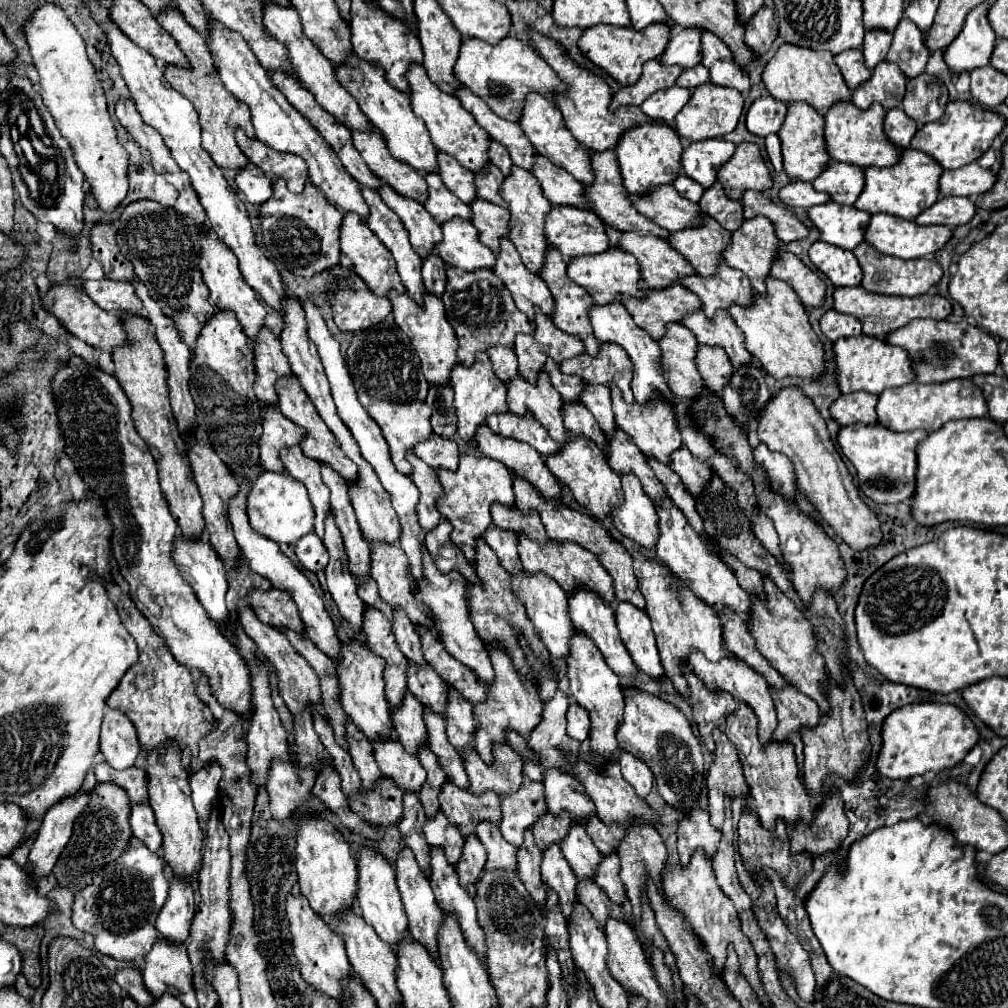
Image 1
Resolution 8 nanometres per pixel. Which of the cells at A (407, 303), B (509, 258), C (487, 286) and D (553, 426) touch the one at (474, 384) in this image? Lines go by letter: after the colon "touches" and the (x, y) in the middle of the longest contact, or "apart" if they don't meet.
A: touches (450, 371)
B: apart
C: touches (474, 359)
D: touches (505, 396)

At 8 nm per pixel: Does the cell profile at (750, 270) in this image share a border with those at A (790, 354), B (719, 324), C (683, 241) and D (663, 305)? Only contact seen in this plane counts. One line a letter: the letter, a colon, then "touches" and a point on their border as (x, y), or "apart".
A: touches (765, 287)
B: apart
C: touches (725, 246)
D: apart

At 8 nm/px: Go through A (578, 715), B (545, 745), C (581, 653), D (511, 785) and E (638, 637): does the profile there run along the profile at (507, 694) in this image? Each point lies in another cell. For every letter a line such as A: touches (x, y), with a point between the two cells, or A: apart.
A: apart
B: touches (540, 719)
C: apart
D: touches (491, 751)
E: apart

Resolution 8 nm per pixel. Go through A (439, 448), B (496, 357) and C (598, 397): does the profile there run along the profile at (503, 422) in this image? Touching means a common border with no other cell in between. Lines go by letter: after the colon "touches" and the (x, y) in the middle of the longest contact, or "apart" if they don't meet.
A: apart
B: apart
C: apart

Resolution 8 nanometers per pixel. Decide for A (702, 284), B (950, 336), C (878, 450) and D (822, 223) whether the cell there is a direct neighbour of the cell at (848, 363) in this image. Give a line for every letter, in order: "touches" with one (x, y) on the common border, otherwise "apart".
A: apart
B: touches (907, 355)
C: apart
D: apart

